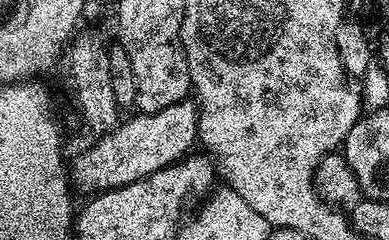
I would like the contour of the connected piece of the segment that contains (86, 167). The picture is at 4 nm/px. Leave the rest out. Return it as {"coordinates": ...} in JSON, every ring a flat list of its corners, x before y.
{"coordinates":[[196,101,176,102,154,114,137,112,134,115,130,122,122,121,113,130,100,135,90,150,78,156,74,166,72,163,76,189,78,186,81,190,93,190,89,192,104,192,126,186,164,166,182,161,192,151,189,149,193,142,195,146,198,141]]}

